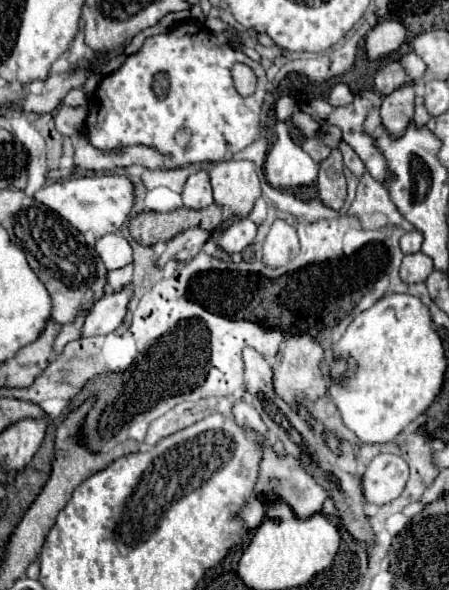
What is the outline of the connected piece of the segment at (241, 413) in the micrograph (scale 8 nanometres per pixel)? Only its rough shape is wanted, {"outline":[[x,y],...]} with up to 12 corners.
{"outline":[[238,399],[232,413],[238,425],[264,435],[266,425],[248,401]]}

